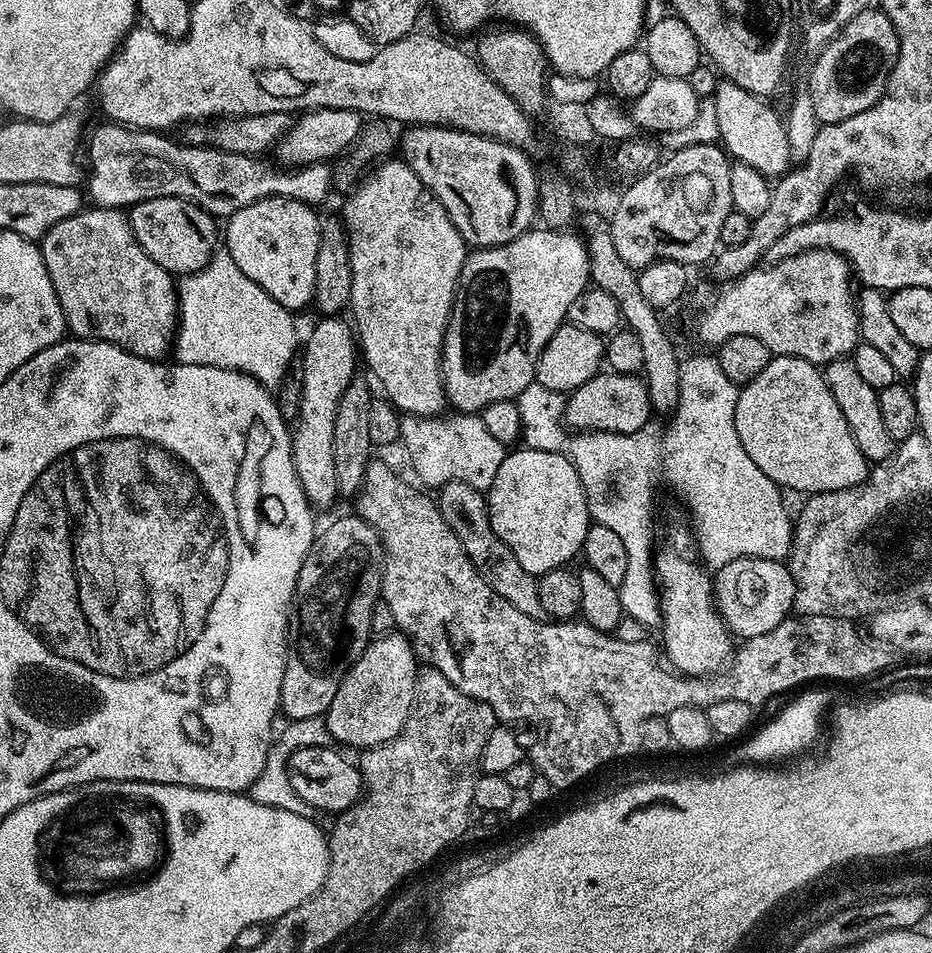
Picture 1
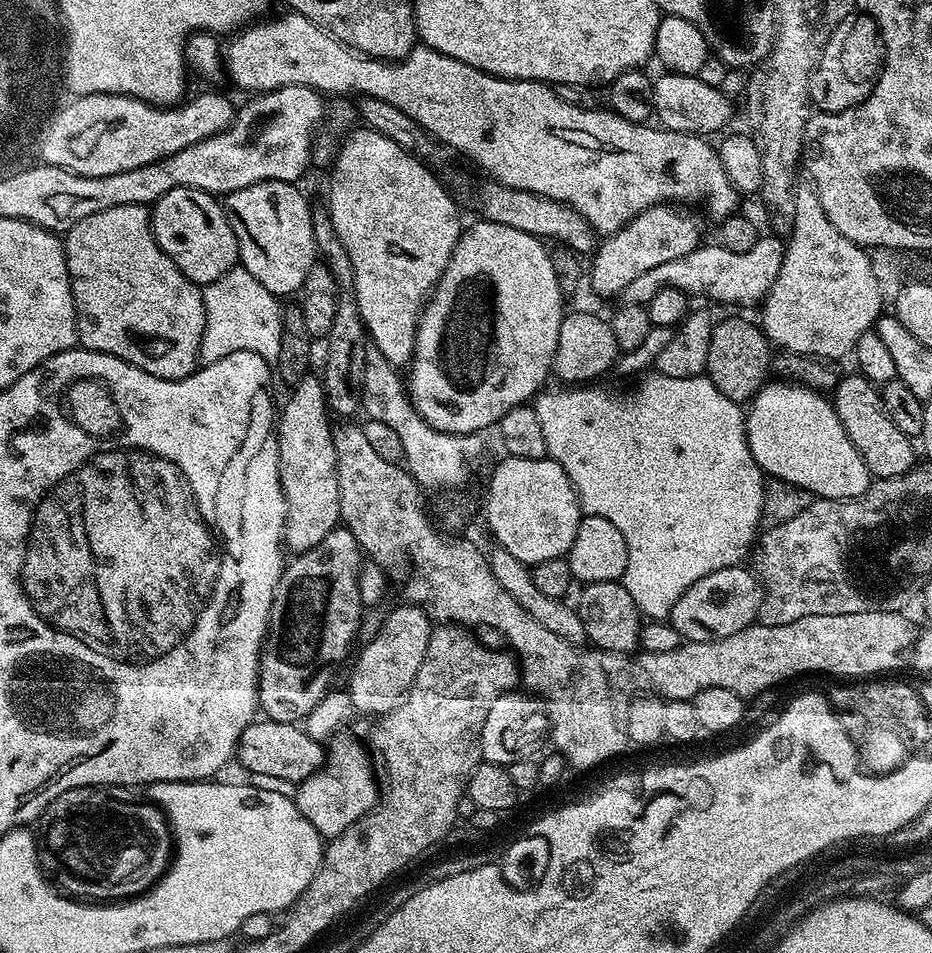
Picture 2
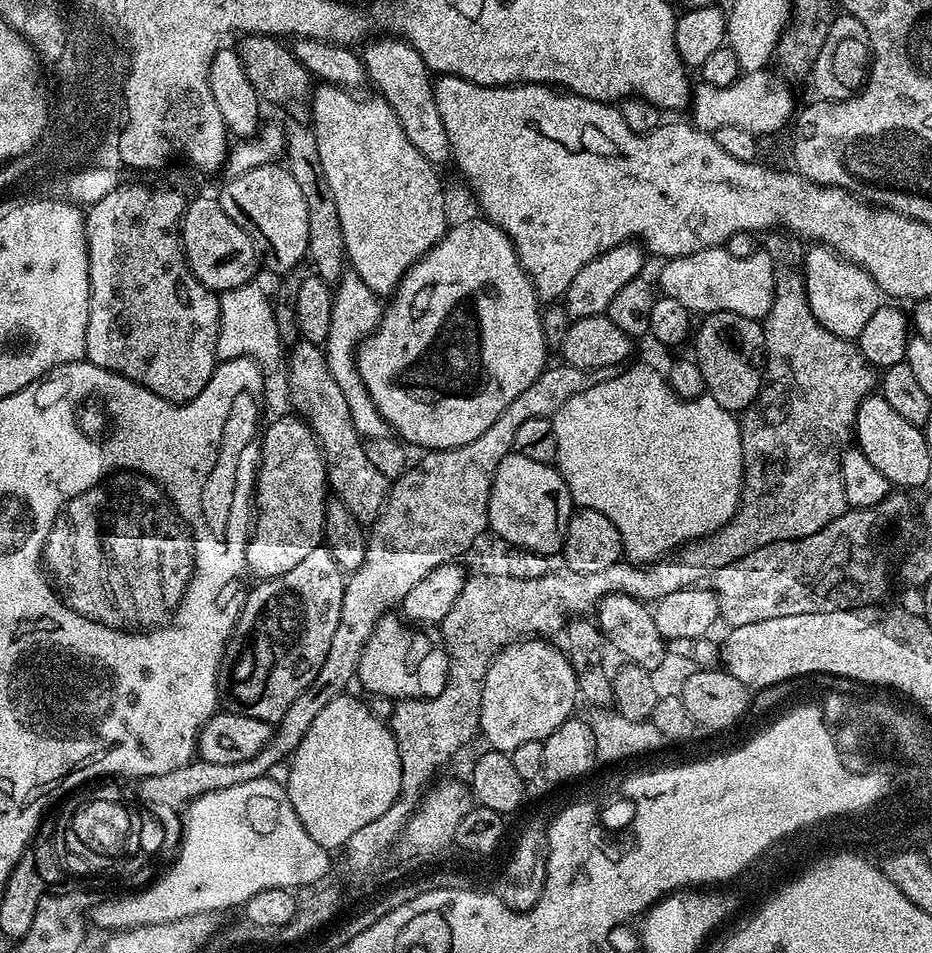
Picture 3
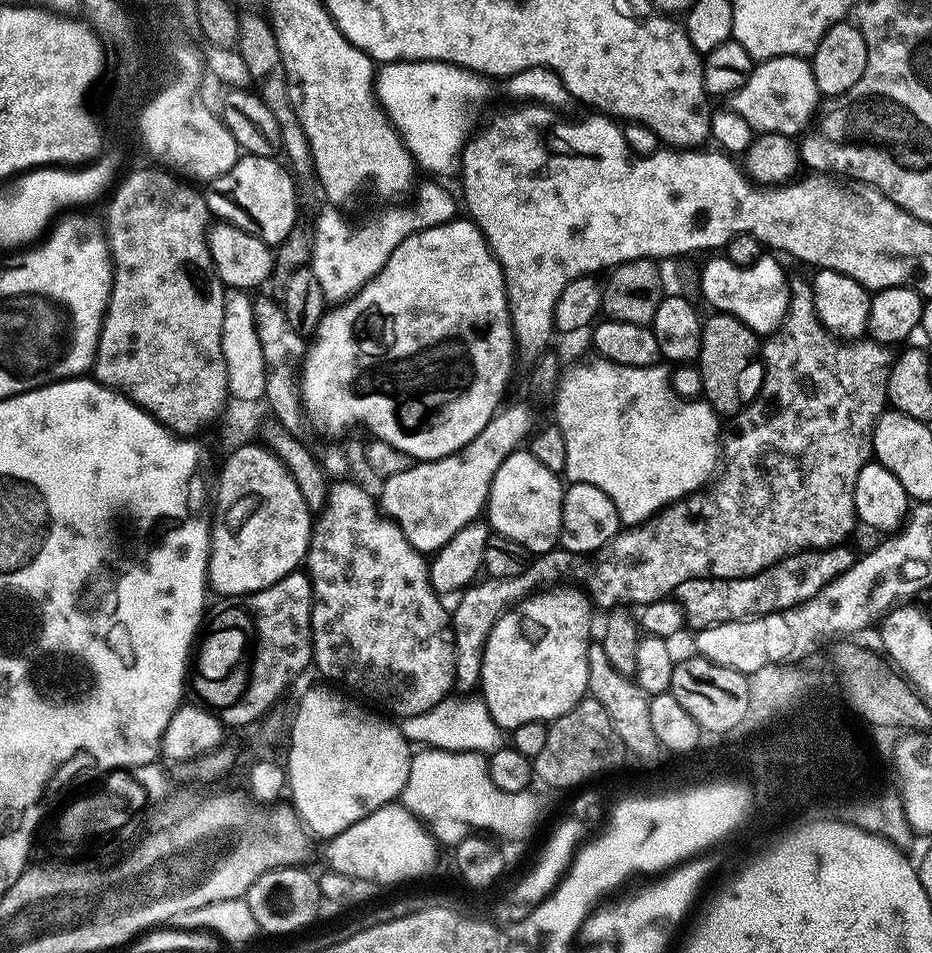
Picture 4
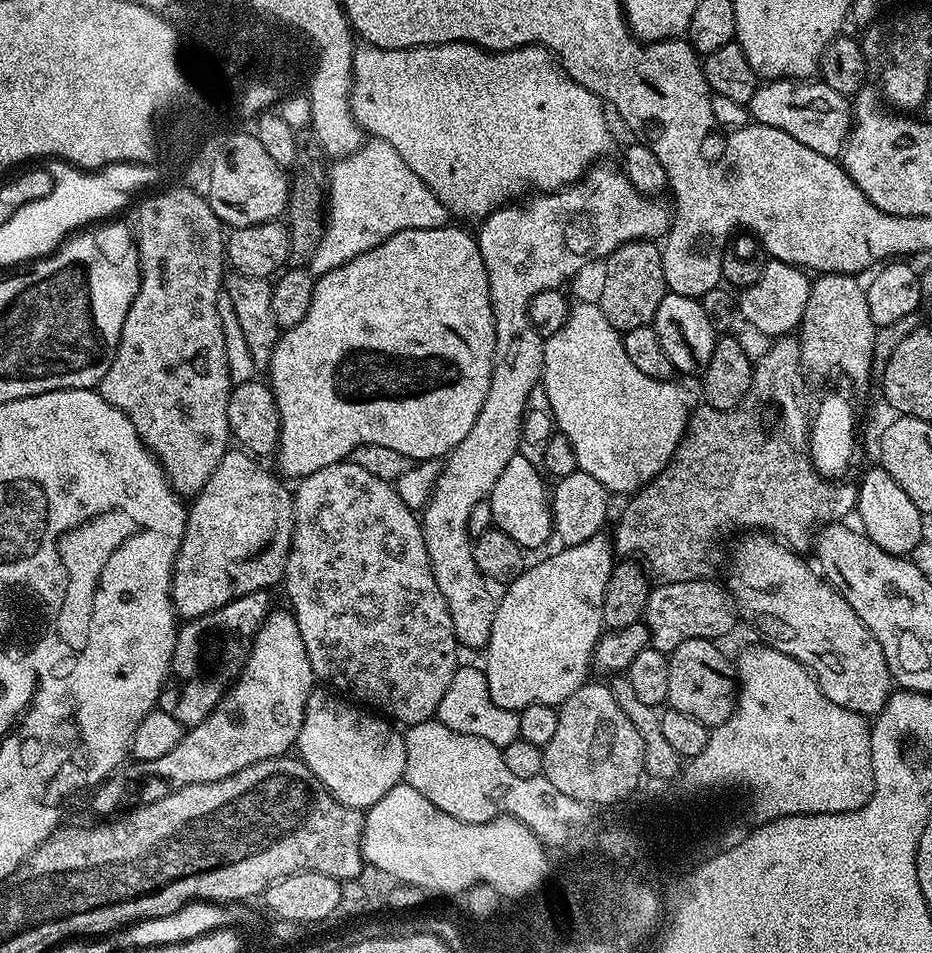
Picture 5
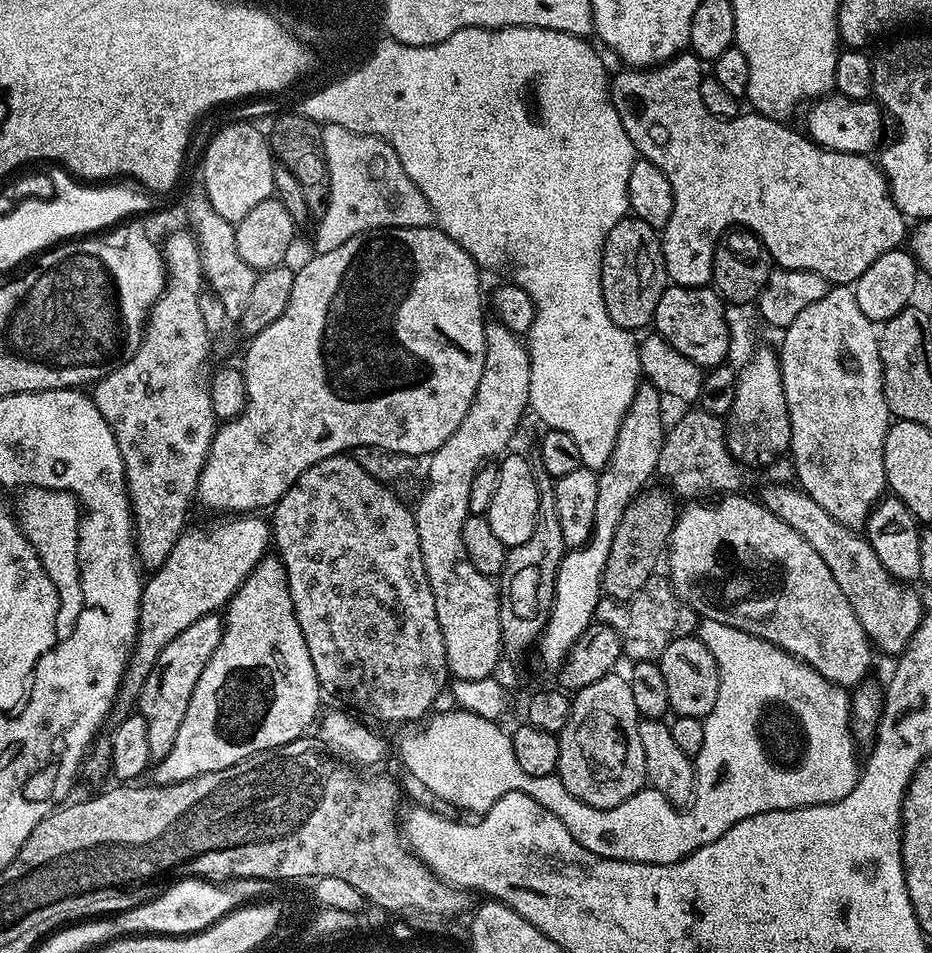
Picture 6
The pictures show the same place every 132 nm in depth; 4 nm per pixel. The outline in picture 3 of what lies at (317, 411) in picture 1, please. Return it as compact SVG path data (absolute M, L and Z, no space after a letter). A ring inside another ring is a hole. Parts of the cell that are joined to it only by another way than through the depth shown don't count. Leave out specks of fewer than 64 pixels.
M295 414L280 416L259 437L260 459L254 477L254 523L244 563L256 578L271 578L294 570L310 550L321 547L328 469L316 435Z

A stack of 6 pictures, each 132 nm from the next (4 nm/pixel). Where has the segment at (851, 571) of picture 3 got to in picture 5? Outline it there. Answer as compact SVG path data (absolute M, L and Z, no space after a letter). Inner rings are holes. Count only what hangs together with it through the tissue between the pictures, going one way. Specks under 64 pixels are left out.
M701 578L690 582L657 583L649 591L643 622L632 624L629 628L605 631L596 643L596 649L592 651L591 667L595 671L597 668L600 672L624 674L627 673L630 662L634 662L634 657L642 654L642 650L649 647L649 644L659 652L670 654L690 638L719 641L719 636L726 635L735 626L737 609L729 589L724 586L719 588L710 581L711 579ZM648 632L652 635L652 640L648 640Z

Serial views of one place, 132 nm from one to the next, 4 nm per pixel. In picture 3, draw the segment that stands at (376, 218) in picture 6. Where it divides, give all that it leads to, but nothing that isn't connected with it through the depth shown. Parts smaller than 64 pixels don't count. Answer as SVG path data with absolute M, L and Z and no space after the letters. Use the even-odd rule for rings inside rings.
M348 270L335 285L332 298L332 317L330 318L330 334L324 348L324 357L330 366L330 374L334 374L334 383L342 390L346 407L350 410L350 419L354 422L354 430L364 440L370 438L386 438L393 435L392 427L378 414L378 406L374 406L374 398L370 398L370 390L366 390L366 382L356 369L356 349L361 340L372 335L372 331L380 324L382 300L358 278L355 272Z

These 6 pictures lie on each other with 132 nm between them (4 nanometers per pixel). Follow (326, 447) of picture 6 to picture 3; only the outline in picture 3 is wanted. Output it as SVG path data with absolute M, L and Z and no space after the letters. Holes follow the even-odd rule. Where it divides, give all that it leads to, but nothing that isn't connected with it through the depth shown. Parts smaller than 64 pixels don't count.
M486 218L479 219L464 220L461 224L453 223L449 227L442 239L401 278L400 285L383 309L380 324L372 331L372 335L361 340L360 347L356 349L356 369L362 382L366 382L366 390L370 390L370 398L374 398L374 406L378 406L378 414L386 418L393 433L405 445L417 444L420 450L457 448L466 446L466 442L474 442L474 438L484 433L494 418L498 418L498 414L502 414L502 410L506 410L506 406L510 406L510 402L514 402L514 398L518 398L518 394L522 394L522 390L526 390L526 386L530 386L530 382L534 382L534 378L538 378L538 374L542 374L549 363L550 349L544 337L542 301L536 295L526 270L520 265L508 235Z

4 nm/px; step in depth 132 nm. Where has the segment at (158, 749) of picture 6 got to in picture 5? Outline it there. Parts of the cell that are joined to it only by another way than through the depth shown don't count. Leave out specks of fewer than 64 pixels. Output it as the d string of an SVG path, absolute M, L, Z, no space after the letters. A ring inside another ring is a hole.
M267 591L251 592L196 620L188 620L176 633L176 645L168 678L160 691L159 707L185 726L203 722L224 699L230 685L248 661L256 629L268 616Z

